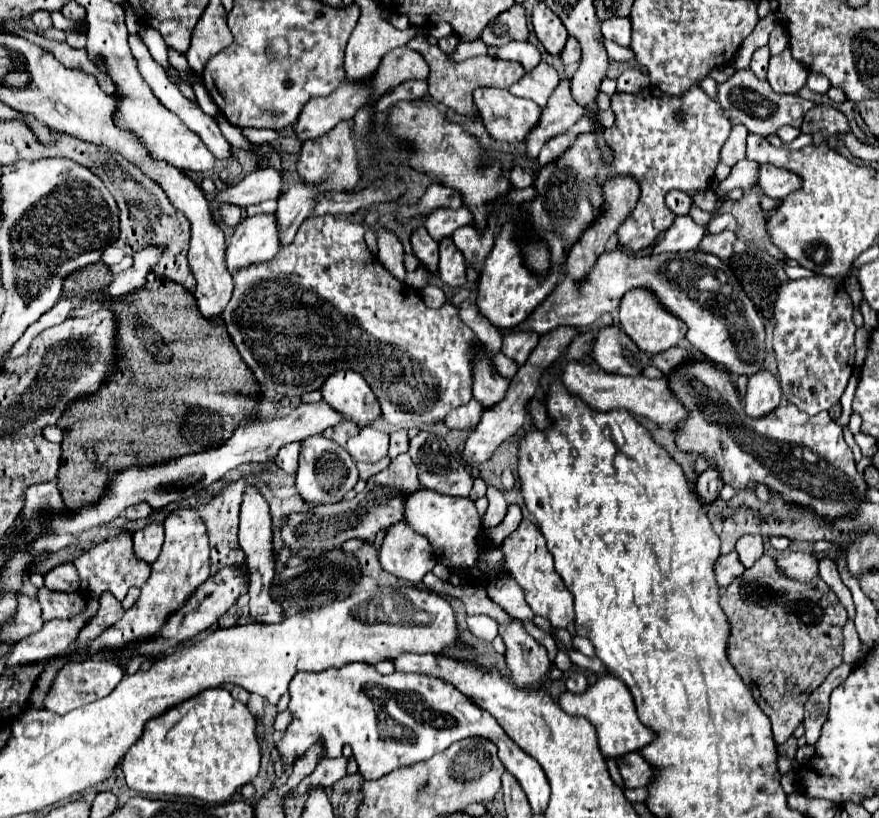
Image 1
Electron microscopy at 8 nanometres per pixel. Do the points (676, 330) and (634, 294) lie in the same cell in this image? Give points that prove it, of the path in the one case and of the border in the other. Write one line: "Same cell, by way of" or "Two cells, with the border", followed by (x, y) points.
Same cell, by way of (656, 313)

